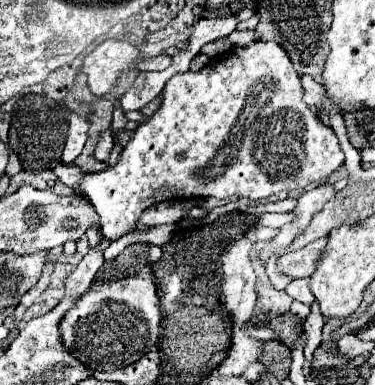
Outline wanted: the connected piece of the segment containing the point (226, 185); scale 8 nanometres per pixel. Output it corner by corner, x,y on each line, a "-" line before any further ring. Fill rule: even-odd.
252,41
246,47
234,47
224,55
218,55
214,59
210,59
210,63
200,69
200,71
186,71
186,73
176,73
174,77
170,77
162,89
162,101
158,111
148,117
144,123
138,125
138,129
134,131
134,135
130,137
130,141
124,145
124,151
118,159
116,165
98,171
98,173
84,173
80,171
76,165
66,165
66,163
58,163
52,171
56,173
56,177
68,185
74,191
80,191
82,195
86,195
90,199
90,203
94,205
94,209
100,215
102,221
102,231
108,239
116,239
122,237
130,231
134,231
134,225
140,217
140,213
148,207
152,207
154,203
162,203
162,201
172,201
172,199
200,199
200,197
216,197
216,199
226,199
226,197
244,197
244,199
252,199
252,201
260,201
266,199
270,195
278,195
278,191
298,191
304,189
308,185
314,185
326,177
330,177
342,163
344,163
344,151
340,149
338,137
334,135
334,131
330,127
326,127
316,113
304,103
302,99
304,89
300,85
300,75
296,73
288,53
276,43
276,41

